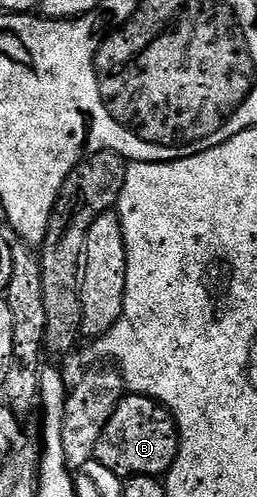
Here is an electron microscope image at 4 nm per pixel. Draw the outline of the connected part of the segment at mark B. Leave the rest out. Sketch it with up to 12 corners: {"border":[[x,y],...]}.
{"border":[[123,396],[94,460],[123,479],[161,478],[178,425],[161,401]]}

